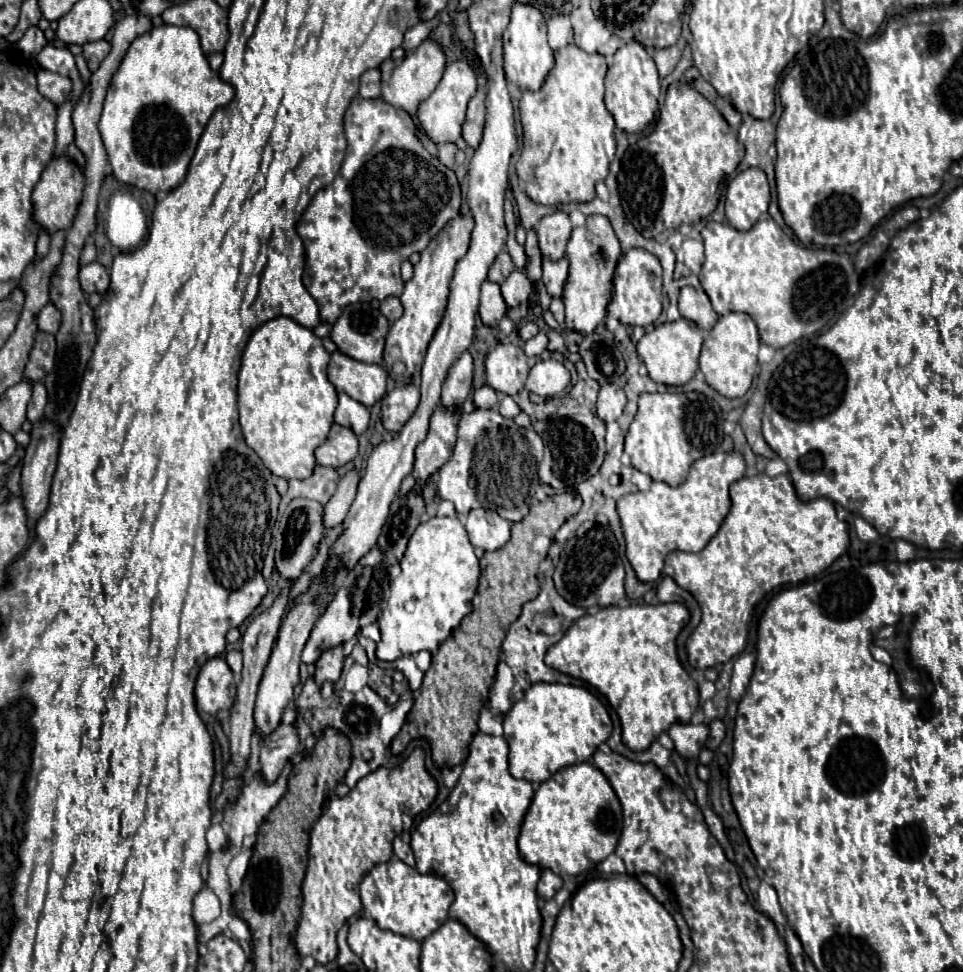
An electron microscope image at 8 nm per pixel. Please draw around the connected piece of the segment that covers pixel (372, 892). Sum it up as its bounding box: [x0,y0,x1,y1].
[361,858,453,942]

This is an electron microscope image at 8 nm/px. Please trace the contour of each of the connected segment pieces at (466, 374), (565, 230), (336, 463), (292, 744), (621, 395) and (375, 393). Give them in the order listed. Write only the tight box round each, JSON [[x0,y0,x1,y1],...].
[[441,350,473,408],[537,210,571,260],[315,424,359,468],[261,724,299,782],[597,384,625,422],[329,350,387,408]]

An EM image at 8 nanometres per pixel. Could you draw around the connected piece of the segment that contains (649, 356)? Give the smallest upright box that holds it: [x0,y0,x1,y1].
[637,318,703,386]

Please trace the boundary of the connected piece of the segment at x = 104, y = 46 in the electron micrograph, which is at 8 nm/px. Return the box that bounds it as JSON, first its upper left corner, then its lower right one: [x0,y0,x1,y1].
[83,40,111,72]

